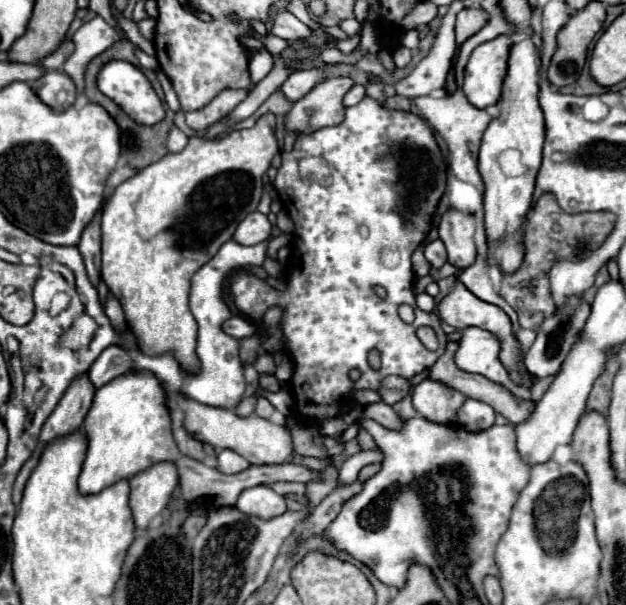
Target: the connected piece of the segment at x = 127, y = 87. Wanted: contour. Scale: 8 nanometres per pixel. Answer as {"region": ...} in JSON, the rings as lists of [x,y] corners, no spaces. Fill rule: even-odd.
{"region":[[[118,59],[108,61],[108,65],[104,65],[98,73],[98,89],[106,97],[112,97],[112,101],[116,101],[116,105],[120,105],[124,109],[124,113],[128,113],[128,117],[132,117],[134,121],[140,121],[140,125],[156,125],[164,119],[166,111],[164,111],[160,97],[152,89],[152,85],[146,79],[146,75],[142,73],[142,69],[128,61],[118,61]]]}

